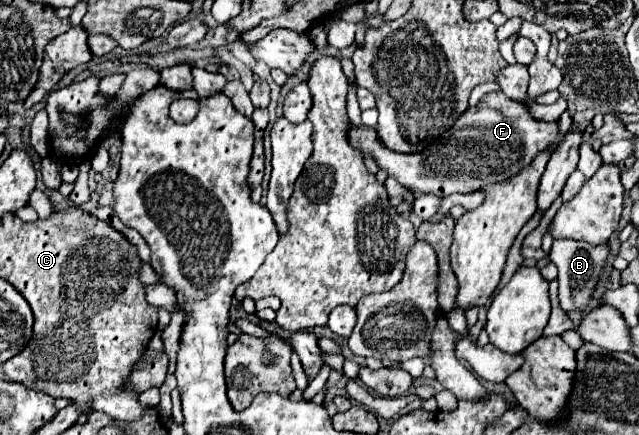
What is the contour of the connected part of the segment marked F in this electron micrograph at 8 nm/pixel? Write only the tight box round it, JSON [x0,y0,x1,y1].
[347,93,557,197]

